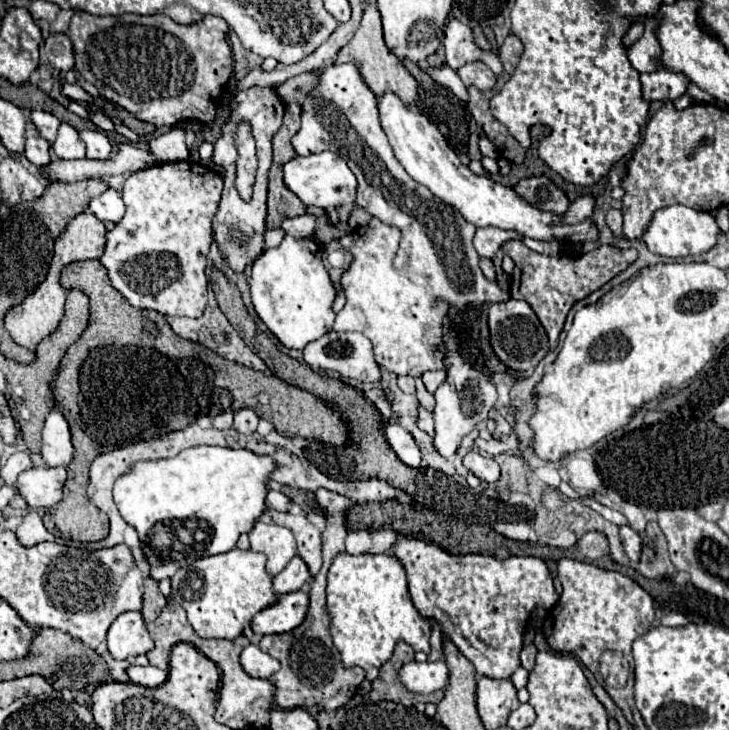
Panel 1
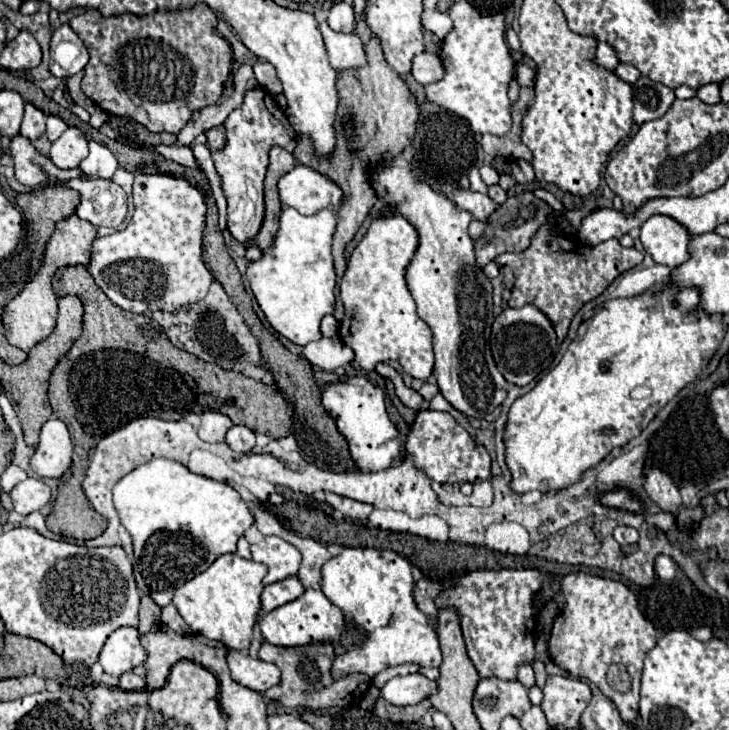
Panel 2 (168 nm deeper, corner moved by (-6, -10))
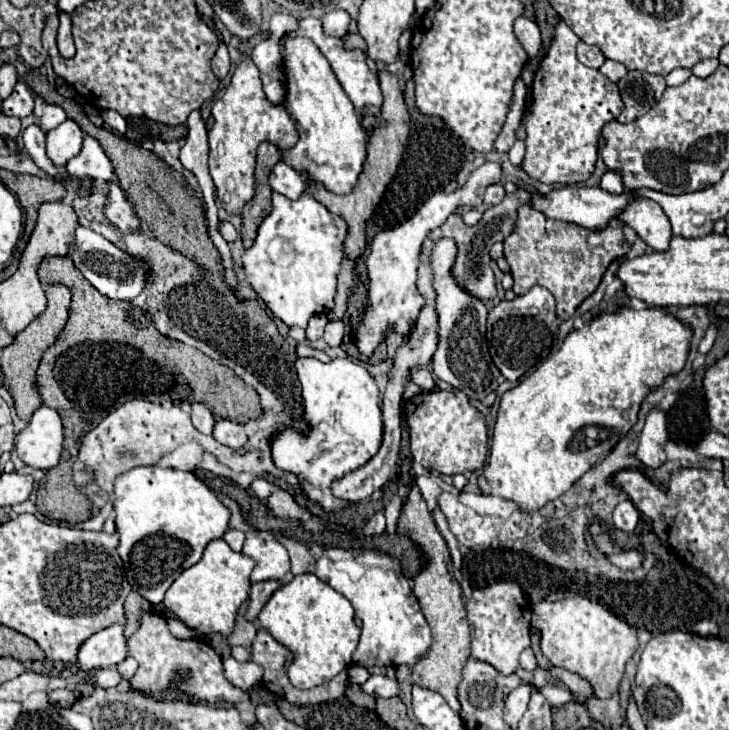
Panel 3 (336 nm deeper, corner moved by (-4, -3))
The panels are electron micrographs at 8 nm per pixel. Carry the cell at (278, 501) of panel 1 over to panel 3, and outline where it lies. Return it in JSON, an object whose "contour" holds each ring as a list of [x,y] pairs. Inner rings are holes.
{"contour":[[[257,479],[257,481],[251,483],[249,491],[251,491],[253,495],[257,495],[259,499],[267,499],[267,497],[275,491],[275,485],[269,483],[269,481],[265,481],[265,479]]]}

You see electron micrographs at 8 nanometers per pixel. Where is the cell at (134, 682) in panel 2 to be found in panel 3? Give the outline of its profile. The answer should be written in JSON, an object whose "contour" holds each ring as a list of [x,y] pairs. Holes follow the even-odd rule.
{"contour":[[[107,667],[97,671],[97,685],[99,687],[117,687],[125,677],[117,671],[117,667]]]}

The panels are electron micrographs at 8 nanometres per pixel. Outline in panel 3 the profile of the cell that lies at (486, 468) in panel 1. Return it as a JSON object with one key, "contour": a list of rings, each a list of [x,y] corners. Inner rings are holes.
{"contour":[[[431,391],[413,397],[405,409],[411,455],[413,461],[421,463],[427,471],[437,471],[443,475],[473,473],[483,469],[489,443],[487,443],[487,425],[483,415],[469,405],[469,399],[461,391]],[[439,431],[447,431],[439,437]]]}

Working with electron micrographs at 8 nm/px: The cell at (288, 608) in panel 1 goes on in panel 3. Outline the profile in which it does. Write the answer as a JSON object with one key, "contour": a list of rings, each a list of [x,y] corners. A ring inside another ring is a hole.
{"contour":[[[303,573],[301,577],[293,577],[289,583],[279,587],[267,605],[259,613],[259,623],[263,629],[267,629],[281,645],[285,645],[289,651],[293,651],[295,661],[289,667],[289,681],[297,689],[313,689],[317,685],[323,685],[331,681],[337,673],[341,673],[345,667],[351,665],[351,655],[357,649],[361,627],[355,623],[355,609],[353,605],[335,589],[331,589],[327,583],[323,583],[313,573]]]}

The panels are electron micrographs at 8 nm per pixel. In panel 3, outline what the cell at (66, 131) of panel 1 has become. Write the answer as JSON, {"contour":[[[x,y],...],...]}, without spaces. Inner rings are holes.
{"contour":[[[65,119],[57,129],[47,133],[47,157],[55,165],[65,165],[71,157],[75,157],[81,151],[81,145],[83,131],[71,119]]]}

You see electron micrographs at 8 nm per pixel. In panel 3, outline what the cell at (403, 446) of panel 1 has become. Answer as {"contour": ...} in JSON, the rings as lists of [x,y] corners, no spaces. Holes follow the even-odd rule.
{"contour":[[[313,357],[297,359],[297,377],[303,389],[305,419],[311,431],[301,437],[297,431],[285,431],[275,437],[273,461],[279,469],[303,477],[307,483],[303,491],[309,499],[323,505],[323,509],[333,511],[347,501],[337,501],[331,495],[331,481],[365,465],[381,447],[383,441],[383,413],[381,413],[381,391],[375,377],[359,363],[351,359],[333,359],[331,363],[321,363]]]}

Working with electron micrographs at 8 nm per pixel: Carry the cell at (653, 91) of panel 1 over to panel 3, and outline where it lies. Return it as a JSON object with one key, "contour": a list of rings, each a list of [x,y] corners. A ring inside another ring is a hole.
{"contour":[[[629,71],[617,85],[625,103],[625,111],[617,119],[619,123],[629,123],[651,111],[667,89],[665,77],[645,71]]]}

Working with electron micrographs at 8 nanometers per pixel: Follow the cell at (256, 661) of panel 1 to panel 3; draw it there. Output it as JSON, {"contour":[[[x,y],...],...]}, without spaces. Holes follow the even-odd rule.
{"contour":[[[227,657],[227,659],[223,659],[223,667],[225,667],[225,677],[235,687],[241,687],[245,691],[255,687],[261,681],[261,677],[263,677],[263,667],[253,663],[253,661],[239,663],[233,657]]]}

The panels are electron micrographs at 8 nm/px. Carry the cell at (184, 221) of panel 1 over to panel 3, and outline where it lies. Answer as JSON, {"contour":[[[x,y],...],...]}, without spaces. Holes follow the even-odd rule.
{"contour":[[[79,227],[75,231],[75,249],[71,249],[69,257],[73,259],[75,267],[83,273],[83,277],[109,299],[133,301],[139,293],[143,293],[149,287],[149,277],[151,277],[149,261],[129,255],[127,251],[119,249],[109,239],[105,239],[101,233],[89,227]]]}

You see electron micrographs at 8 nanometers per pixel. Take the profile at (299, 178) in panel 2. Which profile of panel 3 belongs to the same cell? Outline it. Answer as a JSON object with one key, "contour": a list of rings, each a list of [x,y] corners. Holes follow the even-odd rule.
{"contour":[[[279,161],[273,167],[273,171],[269,175],[269,183],[271,183],[273,191],[277,191],[277,193],[281,193],[281,195],[285,195],[293,201],[299,199],[307,191],[303,177],[291,165],[287,165],[285,161]]]}

